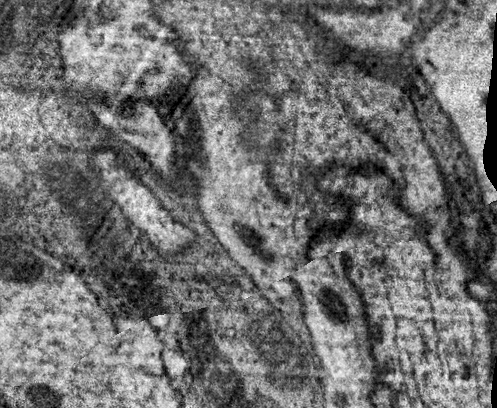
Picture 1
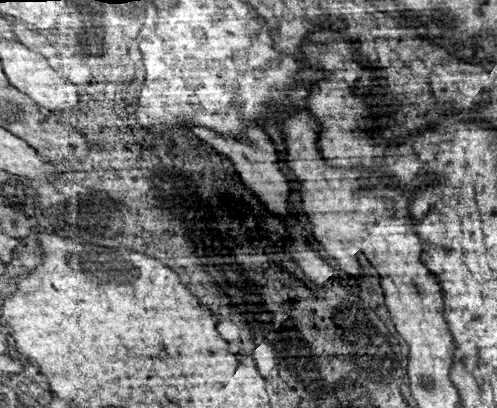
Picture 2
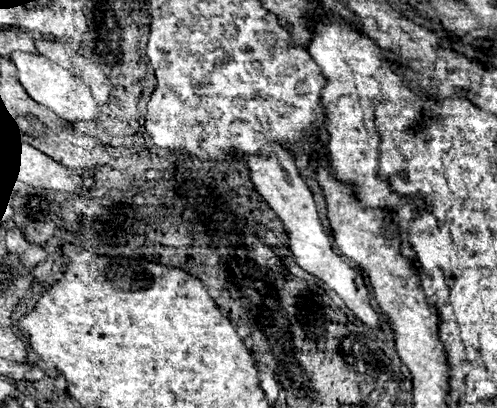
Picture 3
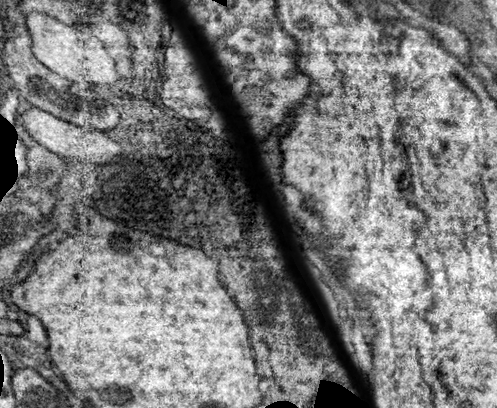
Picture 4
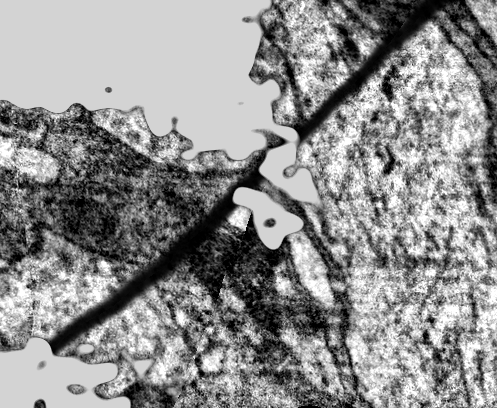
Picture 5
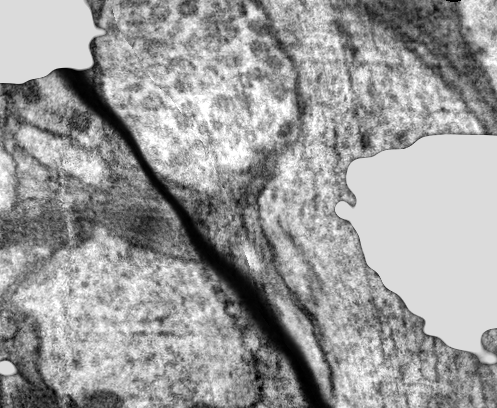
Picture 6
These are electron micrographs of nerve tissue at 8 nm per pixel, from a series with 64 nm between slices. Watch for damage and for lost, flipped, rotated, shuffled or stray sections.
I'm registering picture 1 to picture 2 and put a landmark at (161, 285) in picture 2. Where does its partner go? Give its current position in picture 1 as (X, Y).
(64, 280)

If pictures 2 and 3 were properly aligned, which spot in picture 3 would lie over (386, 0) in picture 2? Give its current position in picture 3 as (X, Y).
(398, 5)

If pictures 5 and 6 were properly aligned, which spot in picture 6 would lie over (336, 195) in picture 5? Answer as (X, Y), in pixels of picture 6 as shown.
(324, 262)

